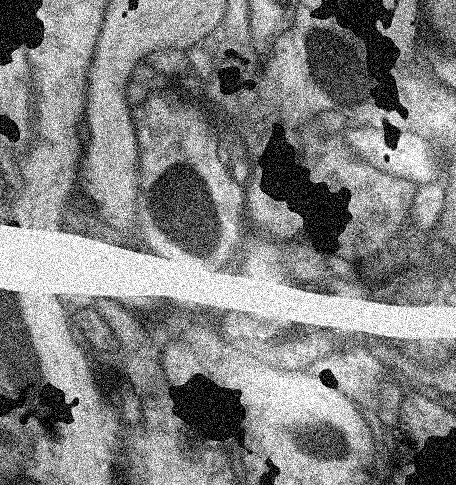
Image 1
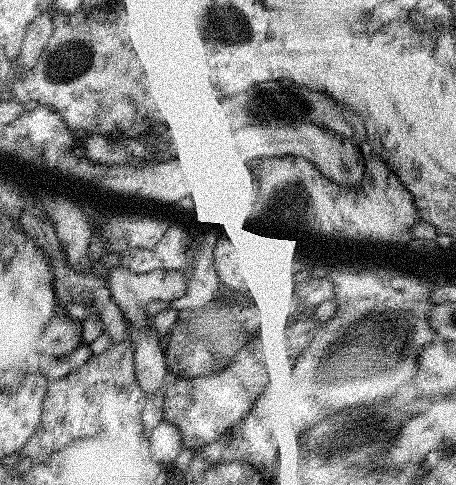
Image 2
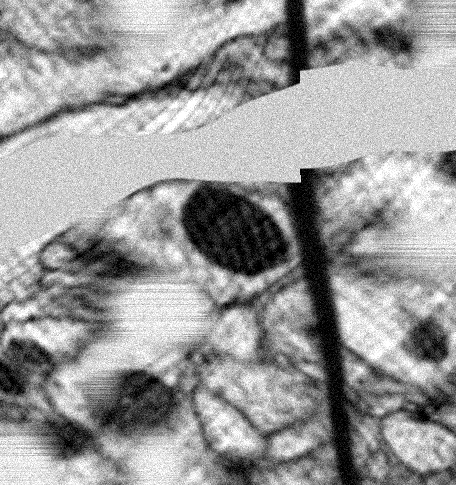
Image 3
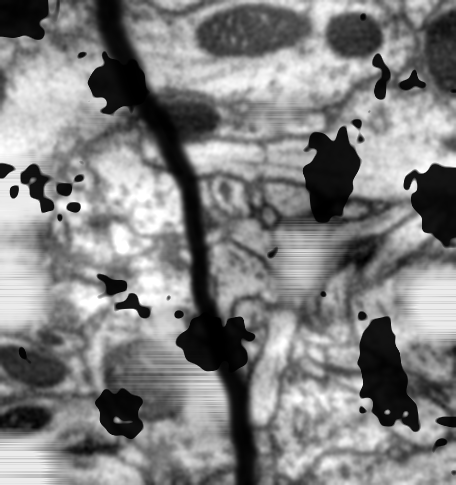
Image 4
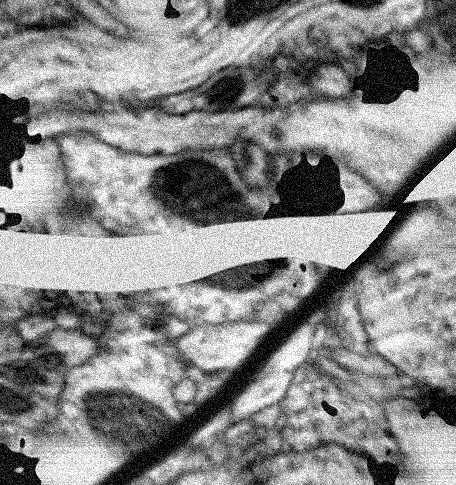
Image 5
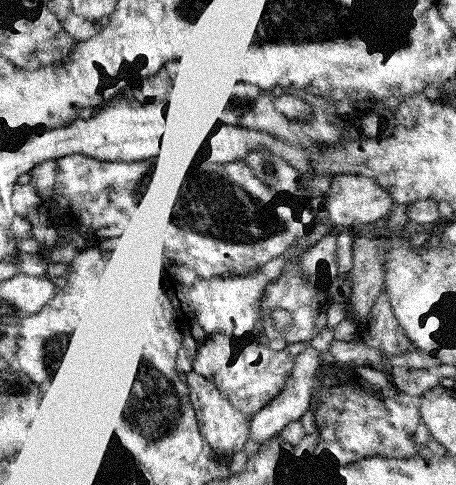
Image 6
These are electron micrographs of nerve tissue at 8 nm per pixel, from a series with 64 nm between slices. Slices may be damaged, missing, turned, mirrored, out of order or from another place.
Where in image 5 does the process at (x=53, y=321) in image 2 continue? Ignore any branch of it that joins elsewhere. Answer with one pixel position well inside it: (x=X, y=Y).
(x=373, y=364)

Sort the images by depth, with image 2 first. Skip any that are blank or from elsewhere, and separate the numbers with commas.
2, 4, 5, 6, 3, 1

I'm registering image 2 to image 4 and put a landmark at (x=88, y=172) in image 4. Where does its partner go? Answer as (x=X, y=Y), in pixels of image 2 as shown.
(x=410, y=225)

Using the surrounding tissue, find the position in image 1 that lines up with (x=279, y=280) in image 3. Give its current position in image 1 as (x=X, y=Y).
(x=232, y=259)

